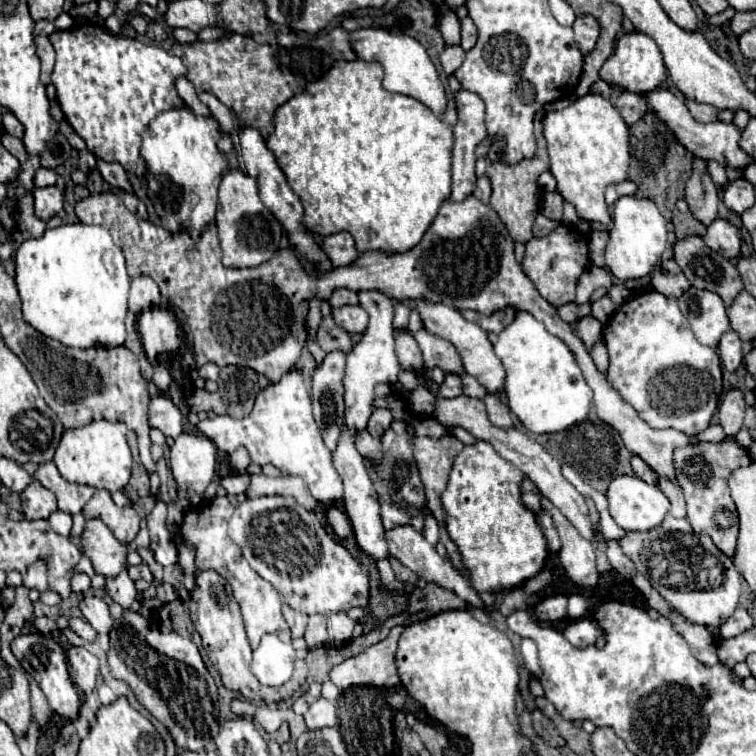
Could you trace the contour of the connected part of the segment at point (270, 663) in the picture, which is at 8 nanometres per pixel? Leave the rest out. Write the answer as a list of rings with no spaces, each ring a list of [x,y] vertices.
[[[273,634],[261,638],[259,648],[253,652],[251,672],[263,686],[283,686],[295,668],[295,648],[281,642]]]

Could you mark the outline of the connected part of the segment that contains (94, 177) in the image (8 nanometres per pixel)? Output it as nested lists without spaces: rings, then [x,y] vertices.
[[[97,170],[89,172],[87,188],[89,188],[89,192],[109,192],[109,190],[111,190],[111,186],[101,178],[101,174],[99,174]]]

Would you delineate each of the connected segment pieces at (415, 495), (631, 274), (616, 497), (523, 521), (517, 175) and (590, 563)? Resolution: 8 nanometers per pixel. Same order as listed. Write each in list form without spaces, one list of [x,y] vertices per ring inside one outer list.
[[[393,422],[391,428],[381,436],[381,460],[371,462],[365,460],[369,478],[375,482],[375,490],[379,496],[381,504],[381,520],[387,528],[399,526],[399,524],[411,524],[417,530],[423,526],[423,508],[425,508],[425,488],[421,484],[415,460],[413,460],[413,450],[409,442],[409,434],[405,430],[405,422]]]
[[[623,196],[615,202],[613,228],[609,230],[609,242],[605,248],[605,264],[619,280],[643,278],[651,274],[661,254],[667,248],[667,222],[657,210],[653,200]]]
[[[617,476],[609,484],[607,498],[609,498],[609,512],[611,512],[613,520],[629,532],[649,532],[649,530],[661,526],[671,508],[671,502],[657,486],[649,486],[647,482],[643,482],[637,476]]]
[[[483,440],[465,446],[455,458],[441,502],[447,516],[449,538],[457,544],[463,570],[467,570],[469,584],[477,592],[493,593],[500,589],[519,588],[527,580],[535,578],[547,562],[547,540],[543,536],[543,528],[539,526],[537,516],[521,500],[521,482],[525,478],[527,476],[519,468],[501,458],[495,448]]]
[[[535,122],[535,138],[537,138],[537,152],[533,158],[517,162],[517,164],[493,162],[487,168],[487,176],[489,176],[491,186],[493,186],[491,208],[499,214],[509,236],[521,244],[527,244],[533,238],[531,226],[533,226],[535,214],[539,212],[539,204],[541,204],[541,190],[537,186],[537,176],[549,168],[549,158],[547,158],[547,150],[545,150],[545,138],[543,138],[543,130],[541,130],[541,122]]]
[[[543,498],[541,504],[545,510],[551,512],[555,526],[557,526],[557,532],[561,536],[559,560],[561,560],[567,576],[583,588],[595,586],[599,580],[599,572],[595,566],[593,544],[587,542],[585,538],[581,538],[581,534],[575,530],[575,526],[547,498]]]

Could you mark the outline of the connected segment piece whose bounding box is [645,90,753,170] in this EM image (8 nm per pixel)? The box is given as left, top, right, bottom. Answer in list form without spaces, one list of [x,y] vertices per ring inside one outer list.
[[[653,90],[645,96],[649,100],[649,108],[653,112],[657,112],[657,116],[661,116],[661,120],[665,120],[665,124],[669,124],[669,130],[673,132],[673,136],[677,136],[679,144],[683,144],[693,156],[701,156],[701,160],[717,160],[721,166],[729,166],[735,170],[743,170],[745,166],[749,166],[753,160],[739,148],[739,130],[735,128],[735,124],[723,124],[723,122],[709,122],[709,124],[701,124],[695,122],[693,116],[689,114],[689,110],[685,108],[683,100],[679,100],[677,96],[673,96],[669,90]]]

